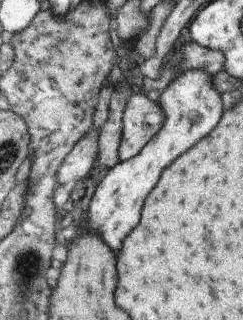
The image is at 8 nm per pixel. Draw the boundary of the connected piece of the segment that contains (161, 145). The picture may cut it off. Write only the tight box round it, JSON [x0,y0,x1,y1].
[88,69,220,253]

